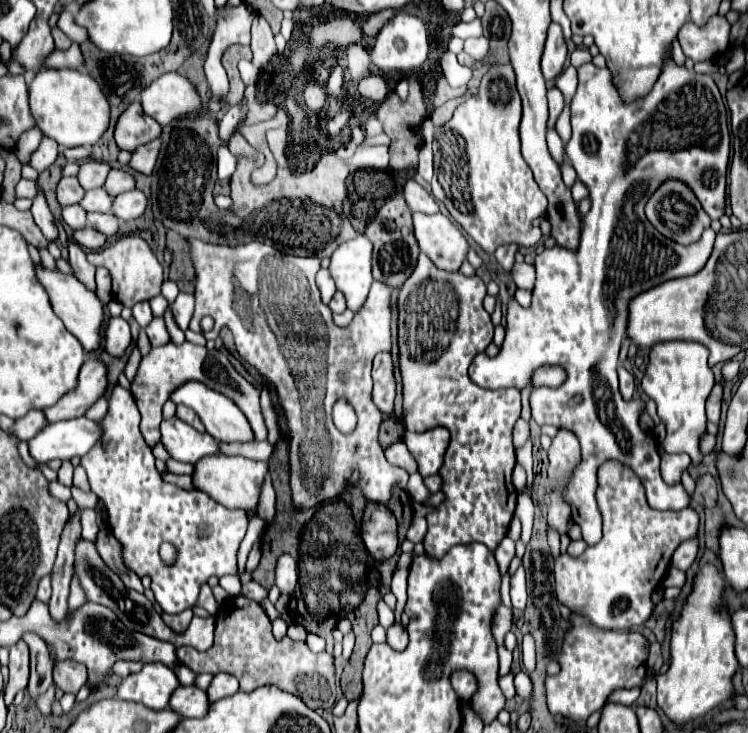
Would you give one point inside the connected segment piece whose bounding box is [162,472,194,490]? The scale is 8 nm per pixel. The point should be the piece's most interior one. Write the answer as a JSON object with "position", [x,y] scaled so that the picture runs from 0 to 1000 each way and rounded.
{"position":[243,655]}

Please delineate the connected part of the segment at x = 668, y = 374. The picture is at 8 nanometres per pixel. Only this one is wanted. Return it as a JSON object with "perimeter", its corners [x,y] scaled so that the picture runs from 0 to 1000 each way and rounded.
{"perimeter":[[[896,464],[880,467],[869,475],[866,502],[858,518],[858,532],[877,548],[880,568],[890,576],[890,598],[885,614],[890,619],[917,617],[928,633],[936,630],[936,595],[944,589],[944,543],[955,527],[955,510],[947,499],[947,477],[933,467]]]}

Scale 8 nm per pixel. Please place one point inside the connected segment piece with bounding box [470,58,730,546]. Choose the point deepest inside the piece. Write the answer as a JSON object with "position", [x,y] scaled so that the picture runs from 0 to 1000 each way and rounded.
{"position":[771,437]}

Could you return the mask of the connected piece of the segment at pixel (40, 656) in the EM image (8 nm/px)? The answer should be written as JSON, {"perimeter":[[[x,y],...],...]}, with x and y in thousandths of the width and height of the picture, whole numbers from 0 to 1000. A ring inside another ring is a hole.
{"perimeter":[[[35,865],[29,870],[40,881],[40,930],[37,944],[40,950],[51,950],[51,944],[61,944],[70,936],[70,911],[72,903],[67,898],[67,887],[56,870],[48,865]]]}

